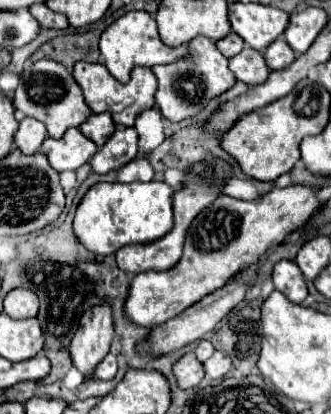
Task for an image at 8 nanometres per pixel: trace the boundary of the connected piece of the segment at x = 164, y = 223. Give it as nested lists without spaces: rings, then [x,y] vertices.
[[[162,181],[134,183],[96,183],[82,199],[74,217],[74,233],[80,243],[100,255],[112,255],[130,243],[152,243],[162,239],[174,225],[174,189]]]

